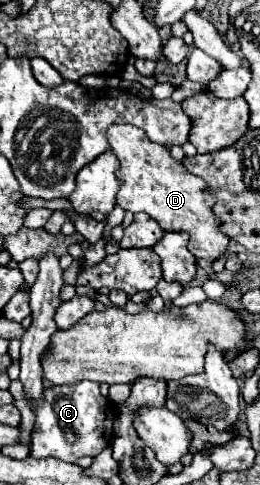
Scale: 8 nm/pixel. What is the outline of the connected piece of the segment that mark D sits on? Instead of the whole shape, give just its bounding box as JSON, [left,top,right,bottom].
[107,125,229,259]

